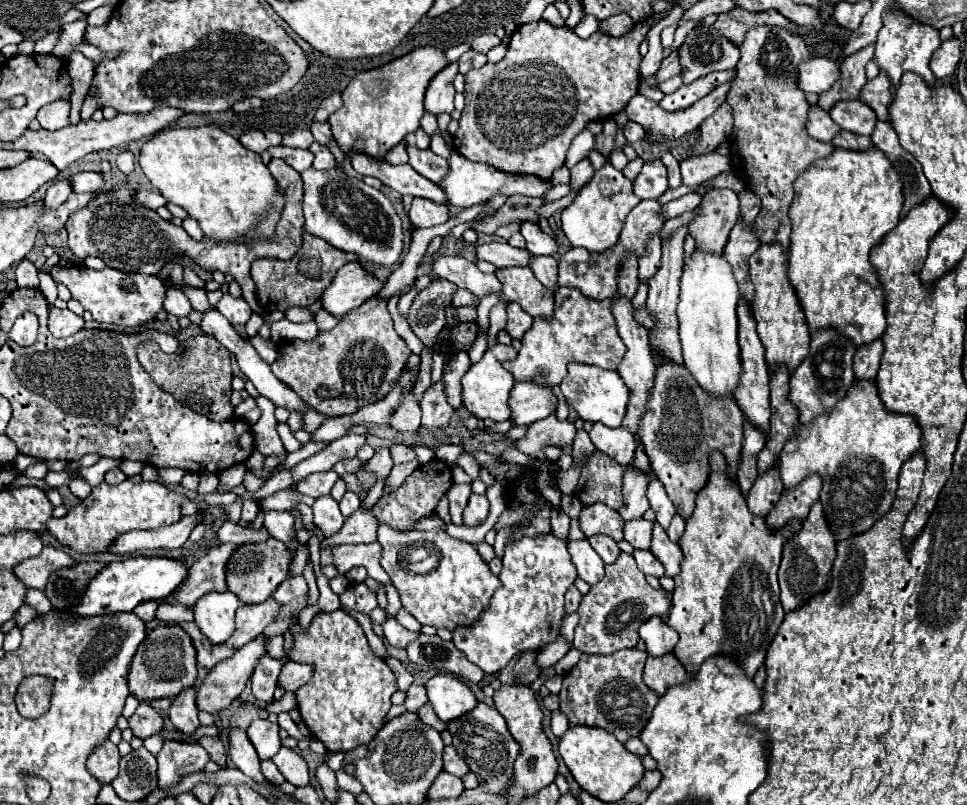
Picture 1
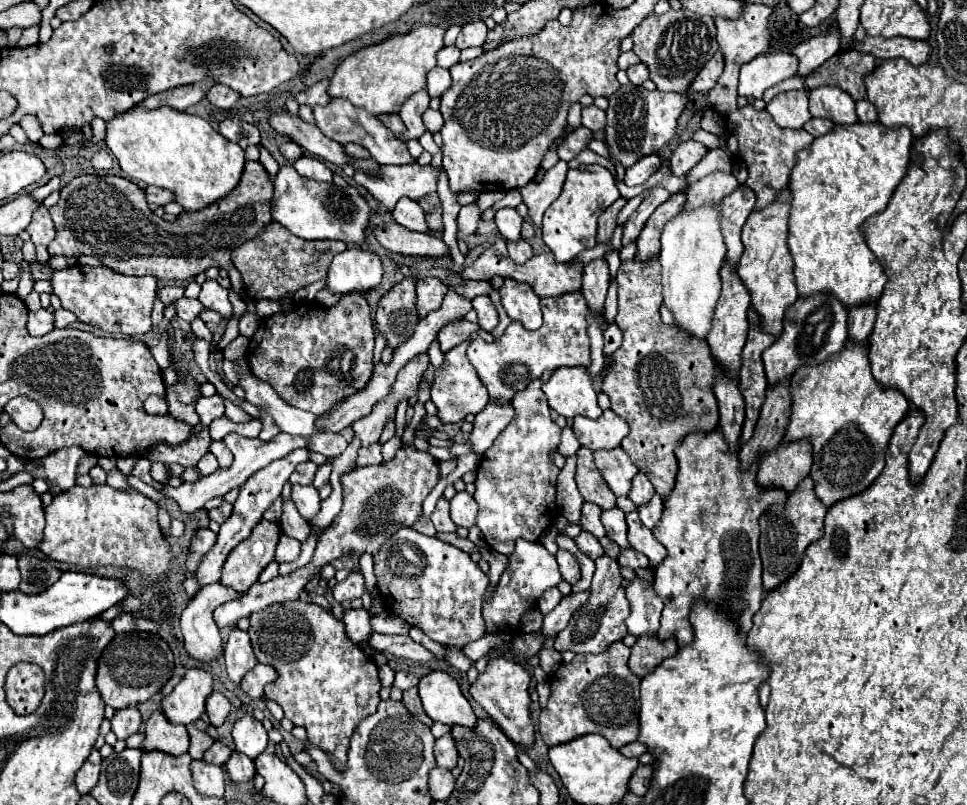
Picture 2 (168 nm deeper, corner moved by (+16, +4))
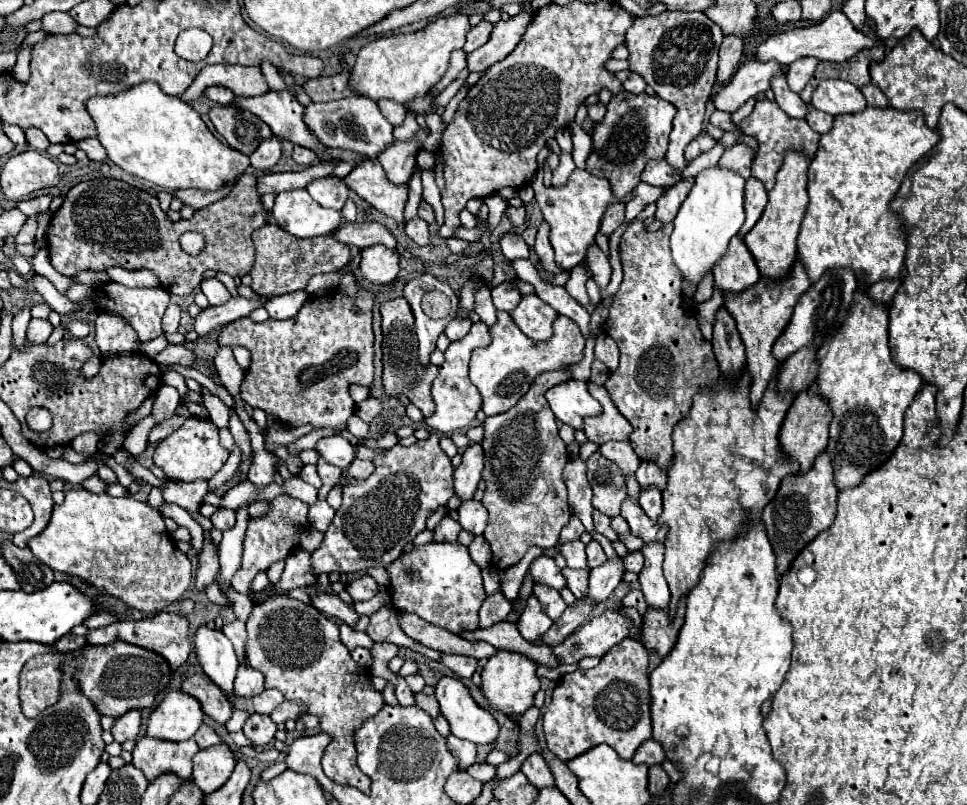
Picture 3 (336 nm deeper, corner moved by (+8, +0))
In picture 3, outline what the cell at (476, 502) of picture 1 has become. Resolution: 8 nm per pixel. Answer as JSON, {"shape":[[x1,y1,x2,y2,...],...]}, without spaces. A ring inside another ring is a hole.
{"shape":[[464,501,458,509,458,523,462,525,462,529,474,533,474,535,482,535,486,529,486,521,488,521,488,511,480,501]]}

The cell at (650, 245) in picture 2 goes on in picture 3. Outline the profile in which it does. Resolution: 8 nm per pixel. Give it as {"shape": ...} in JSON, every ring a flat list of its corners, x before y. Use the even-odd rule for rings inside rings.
{"shape":[[682,179,680,183,676,183,676,187,672,187,672,191,668,191,668,195,662,195,662,197,656,201,658,209,656,209,656,213,654,213,654,219,660,221,662,225,672,223,674,217,676,217,676,213,678,213,678,209,680,209,680,205,682,205,684,199,688,197,692,185,694,185,694,183]]}

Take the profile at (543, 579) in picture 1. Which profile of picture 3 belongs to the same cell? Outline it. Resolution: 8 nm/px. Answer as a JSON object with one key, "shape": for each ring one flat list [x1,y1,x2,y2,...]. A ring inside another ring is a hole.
{"shape":[[540,555,538,559,534,559,530,565,530,575,532,575,534,583,552,587,556,591,562,591,566,587,566,579,560,573,560,567,554,563,552,557]]}

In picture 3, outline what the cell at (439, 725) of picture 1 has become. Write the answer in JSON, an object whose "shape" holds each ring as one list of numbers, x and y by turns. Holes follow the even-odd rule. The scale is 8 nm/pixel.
{"shape":[[426,685,420,693,414,695,414,699,416,699,416,705,418,705,422,711,426,711,432,719,436,719,436,717,440,715,440,707,438,707,436,697,434,697,434,687,428,687,428,685]]}

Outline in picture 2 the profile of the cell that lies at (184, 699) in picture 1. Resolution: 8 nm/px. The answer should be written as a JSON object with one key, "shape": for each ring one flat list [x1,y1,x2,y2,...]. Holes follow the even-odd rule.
{"shape":[[160,711,152,713,146,721,144,743,140,751,164,751,168,755,184,755,188,753,190,739,184,725,172,725]]}

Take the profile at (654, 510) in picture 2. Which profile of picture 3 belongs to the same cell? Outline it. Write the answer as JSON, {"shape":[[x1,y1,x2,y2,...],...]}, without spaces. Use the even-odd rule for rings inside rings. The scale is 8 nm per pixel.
{"shape":[[658,489,642,491,640,493,640,507,644,509,644,513,652,521,658,521,658,517,662,515,662,493]]}

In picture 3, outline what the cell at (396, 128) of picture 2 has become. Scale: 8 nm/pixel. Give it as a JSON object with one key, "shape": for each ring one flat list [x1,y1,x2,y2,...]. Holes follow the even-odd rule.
{"shape":[[380,101,378,103,382,115,396,127,396,125,402,125,404,119,406,119,406,107,400,107,398,103,392,103,392,101]]}

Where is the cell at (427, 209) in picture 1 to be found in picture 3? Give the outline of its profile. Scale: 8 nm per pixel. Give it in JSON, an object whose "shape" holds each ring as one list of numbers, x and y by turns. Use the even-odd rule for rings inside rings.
{"shape":[[414,217,410,221,406,221,406,233,410,239,414,239,418,245,426,245,430,231,428,231,428,223,420,217]]}

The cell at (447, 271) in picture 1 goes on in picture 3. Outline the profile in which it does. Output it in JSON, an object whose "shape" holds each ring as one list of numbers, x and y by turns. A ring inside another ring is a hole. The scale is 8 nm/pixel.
{"shape":[[504,283,494,287,491,295,495,307,502,311,512,311,512,307,516,307,516,303,520,301,520,291,514,287,514,283]]}

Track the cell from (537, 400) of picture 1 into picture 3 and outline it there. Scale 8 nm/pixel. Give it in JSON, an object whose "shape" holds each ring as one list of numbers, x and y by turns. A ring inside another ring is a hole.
{"shape":[[482,443,466,447,460,467,454,469,454,491,462,501,472,499,478,481,482,479,484,469,484,449]]}

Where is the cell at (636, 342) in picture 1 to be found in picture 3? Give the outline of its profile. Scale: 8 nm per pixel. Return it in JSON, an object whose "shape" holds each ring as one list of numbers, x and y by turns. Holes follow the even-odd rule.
{"shape":[[592,245,588,249,588,263,590,263,590,269,592,269,592,279,596,281,596,285,600,289,606,289,608,283,610,283,610,275,612,275,612,269,610,269,610,263,608,263,608,257,600,251,598,245]]}

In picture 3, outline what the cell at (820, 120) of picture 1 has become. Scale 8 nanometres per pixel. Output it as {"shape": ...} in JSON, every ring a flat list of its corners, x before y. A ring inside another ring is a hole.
{"shape":[[776,77,776,79,772,79,772,91,774,91,774,97,776,97,778,107,780,107,788,117,792,117,792,119,806,119,810,105,804,103,798,93,790,91,790,87,788,87,788,83,786,83,786,77]]}

